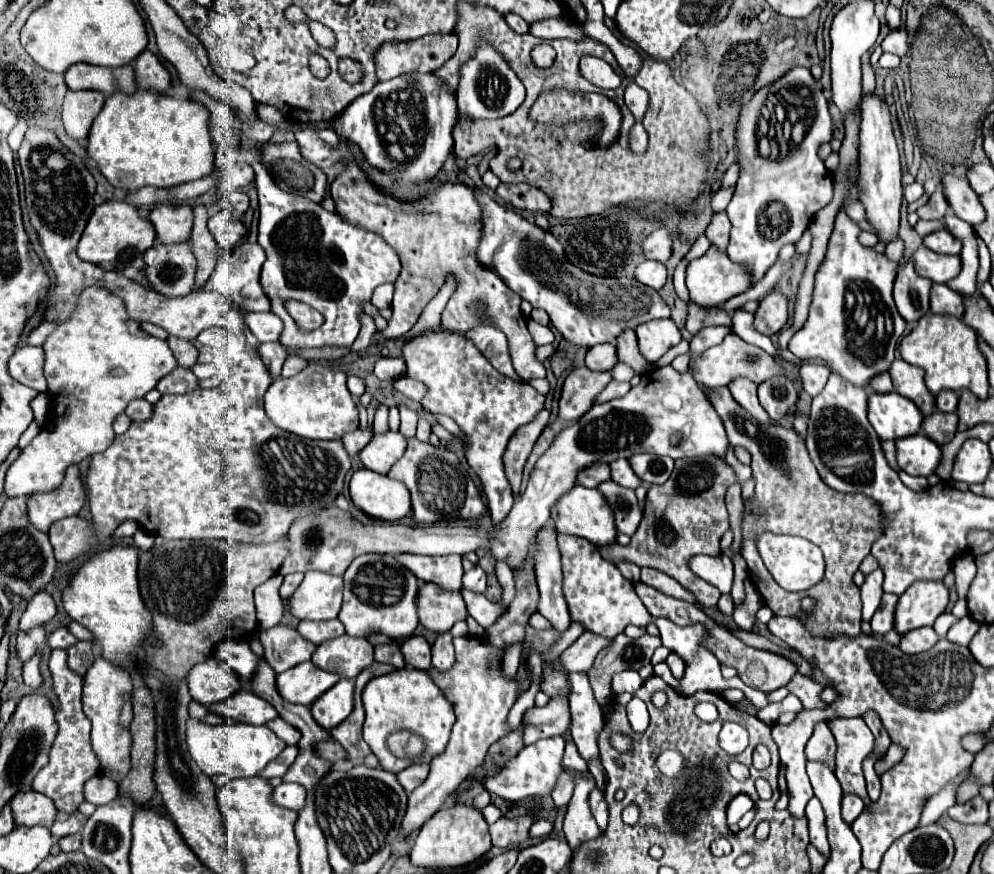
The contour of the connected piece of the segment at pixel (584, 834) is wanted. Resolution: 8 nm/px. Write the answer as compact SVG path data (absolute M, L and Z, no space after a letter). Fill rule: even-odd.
M568 770L568 772L576 776L576 788L568 804L568 814L564 820L564 834L566 834L568 844L576 848L584 840L600 836L600 828L588 808L588 794L594 788L594 782L588 778L582 778L580 772L574 772L574 770Z

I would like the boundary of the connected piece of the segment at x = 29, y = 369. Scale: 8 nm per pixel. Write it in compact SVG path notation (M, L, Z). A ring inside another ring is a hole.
M24 346L14 352L8 362L8 372L20 384L36 388L38 392L46 392L46 378L42 374L44 366L44 350L40 346Z

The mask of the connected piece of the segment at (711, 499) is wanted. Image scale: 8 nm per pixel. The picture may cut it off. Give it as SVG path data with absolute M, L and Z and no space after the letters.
M700 456L696 460L688 460L688 458L676 460L676 468L674 468L672 476L668 478L668 482L664 482L662 486L650 486L648 488L644 518L652 518L652 520L642 520L640 522L638 532L632 536L628 546L614 544L610 548L598 548L600 554L606 560L630 560L630 562L638 564L640 568L642 566L656 568L656 570L672 576L688 592L692 592L700 606L714 608L718 598L720 598L720 590L716 586L708 584L706 580L702 580L700 576L696 576L688 568L688 562L696 554L708 554L708 556L718 556L720 554L720 538L728 530L728 512L726 512L726 504L724 504L724 494L726 494L728 486L732 486L734 482L738 482L736 472L732 470L732 466L726 460L720 460L720 456L708 456L708 458Z

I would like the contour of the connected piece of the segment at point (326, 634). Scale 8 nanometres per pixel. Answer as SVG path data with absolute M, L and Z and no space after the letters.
M304 620L298 624L296 628L300 632L300 636L304 636L306 640L310 640L312 644L322 644L324 640L332 640L336 636L344 634L344 626L340 620L328 620L328 622L310 622Z

